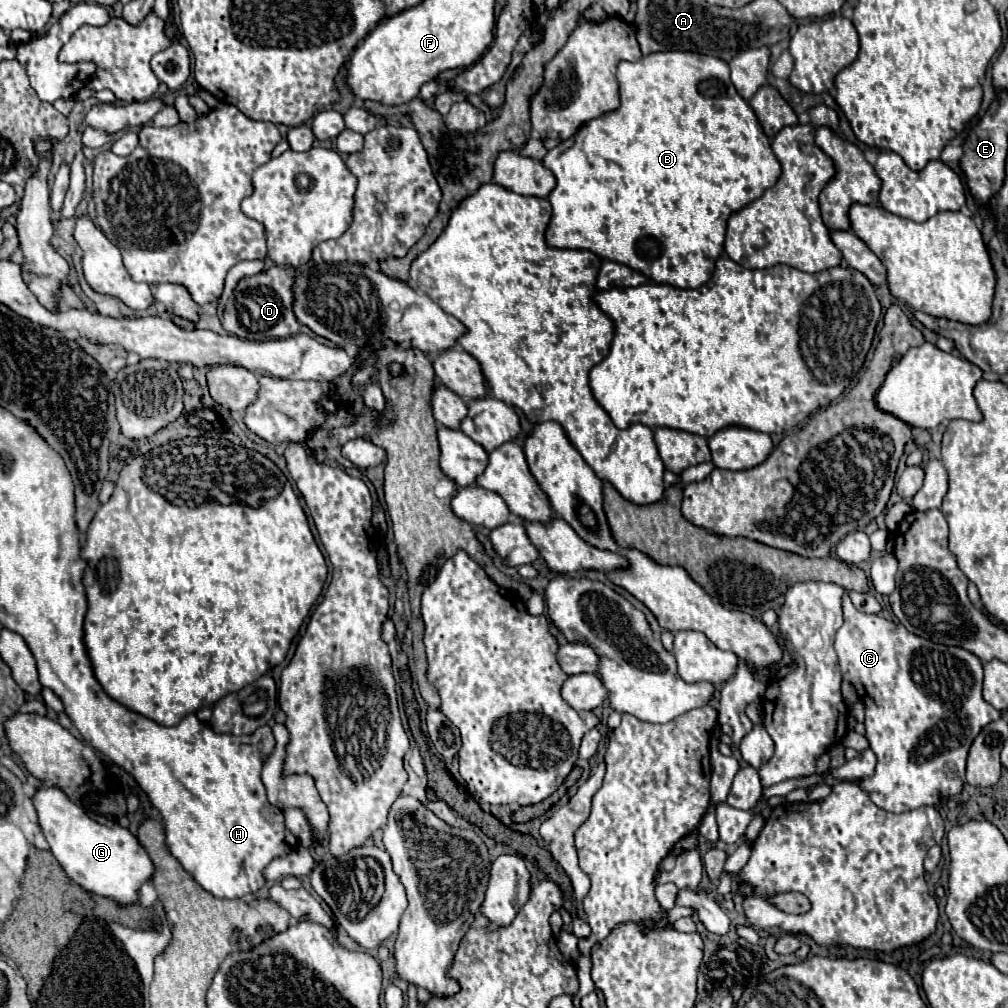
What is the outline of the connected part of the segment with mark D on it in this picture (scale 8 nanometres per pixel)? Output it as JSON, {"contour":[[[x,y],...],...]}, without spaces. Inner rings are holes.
{"contour":[[[268,267],[258,275],[242,277],[234,289],[234,301],[226,307],[226,319],[222,319],[222,327],[248,341],[266,341],[278,337],[290,337],[300,331],[300,323],[292,311],[292,279],[288,267]]]}

